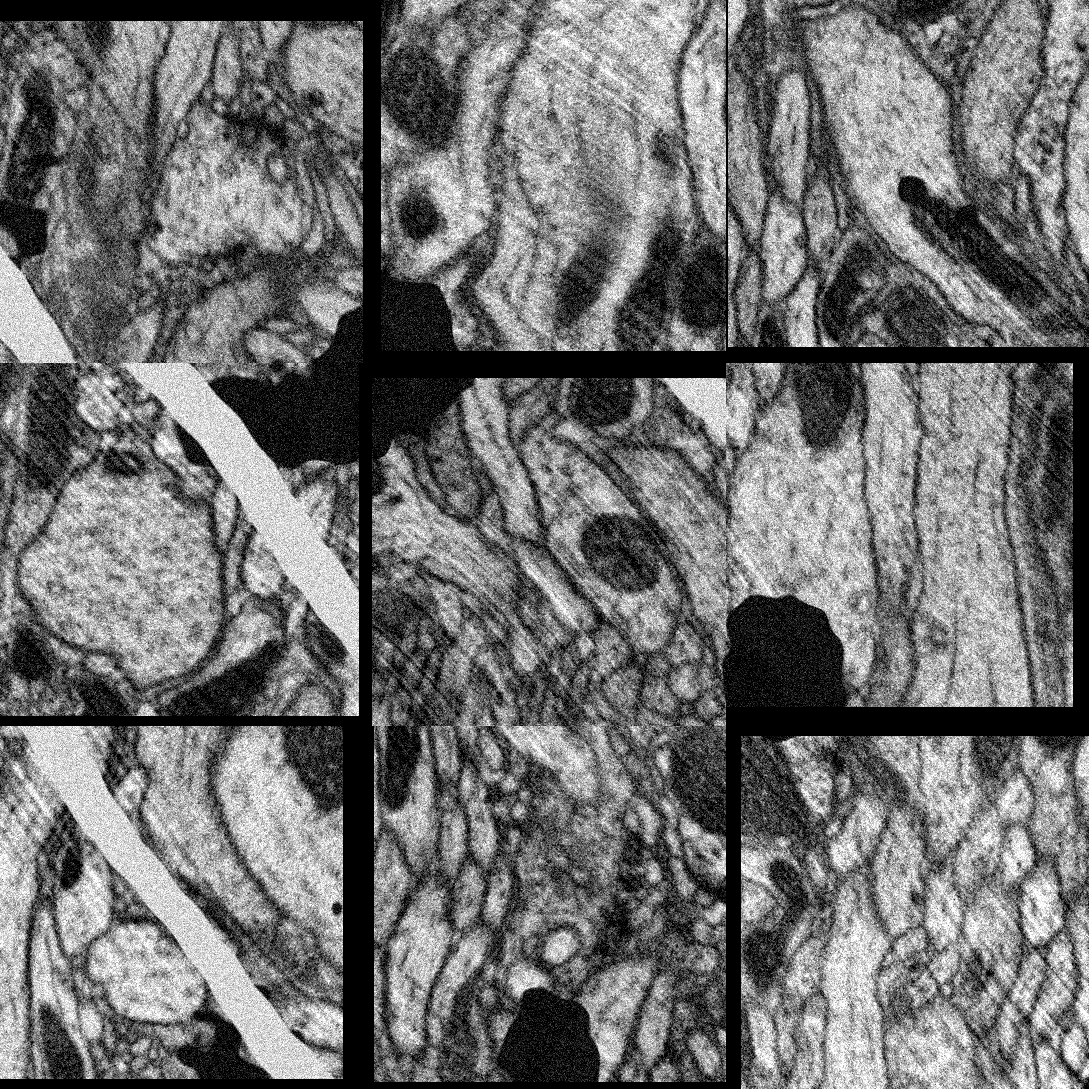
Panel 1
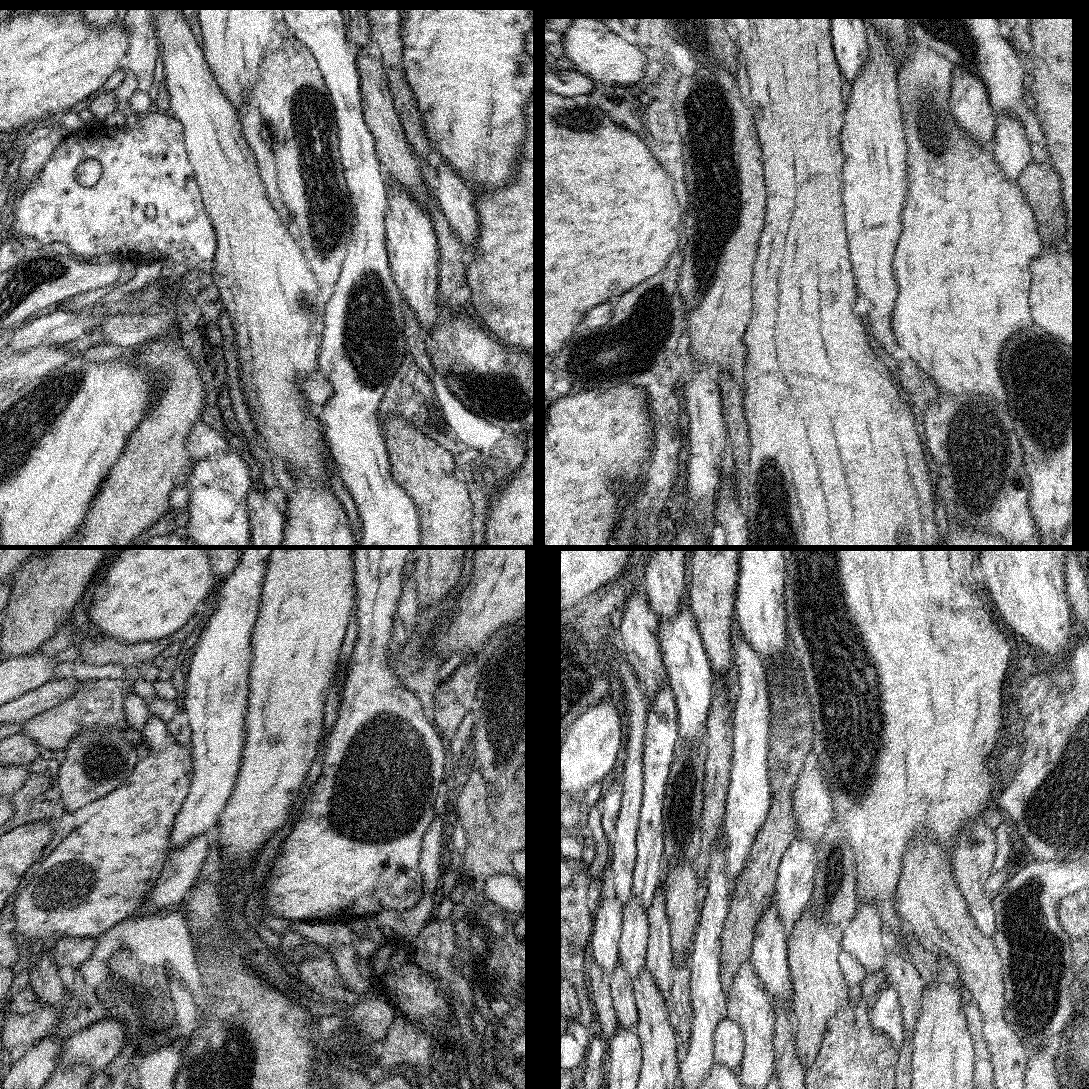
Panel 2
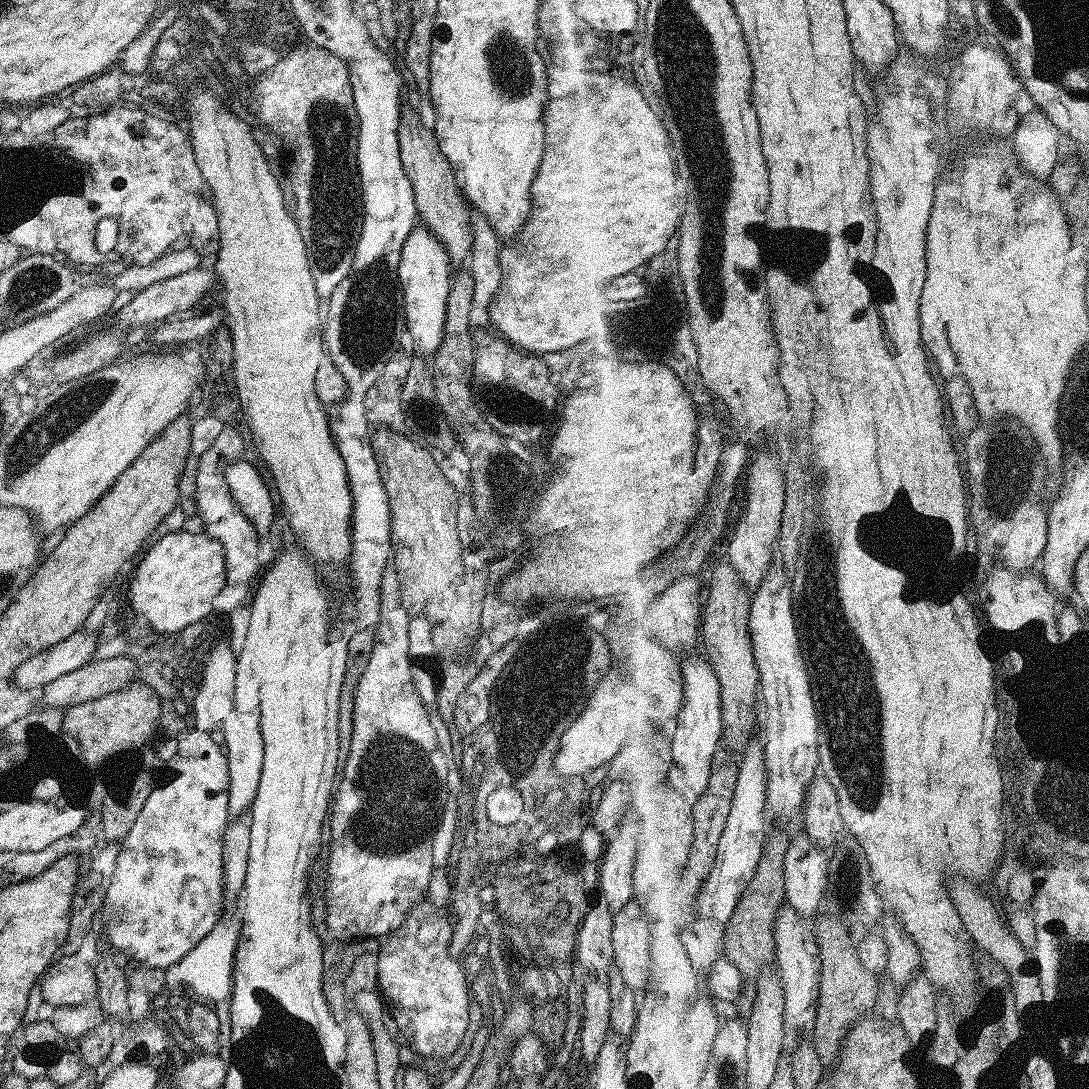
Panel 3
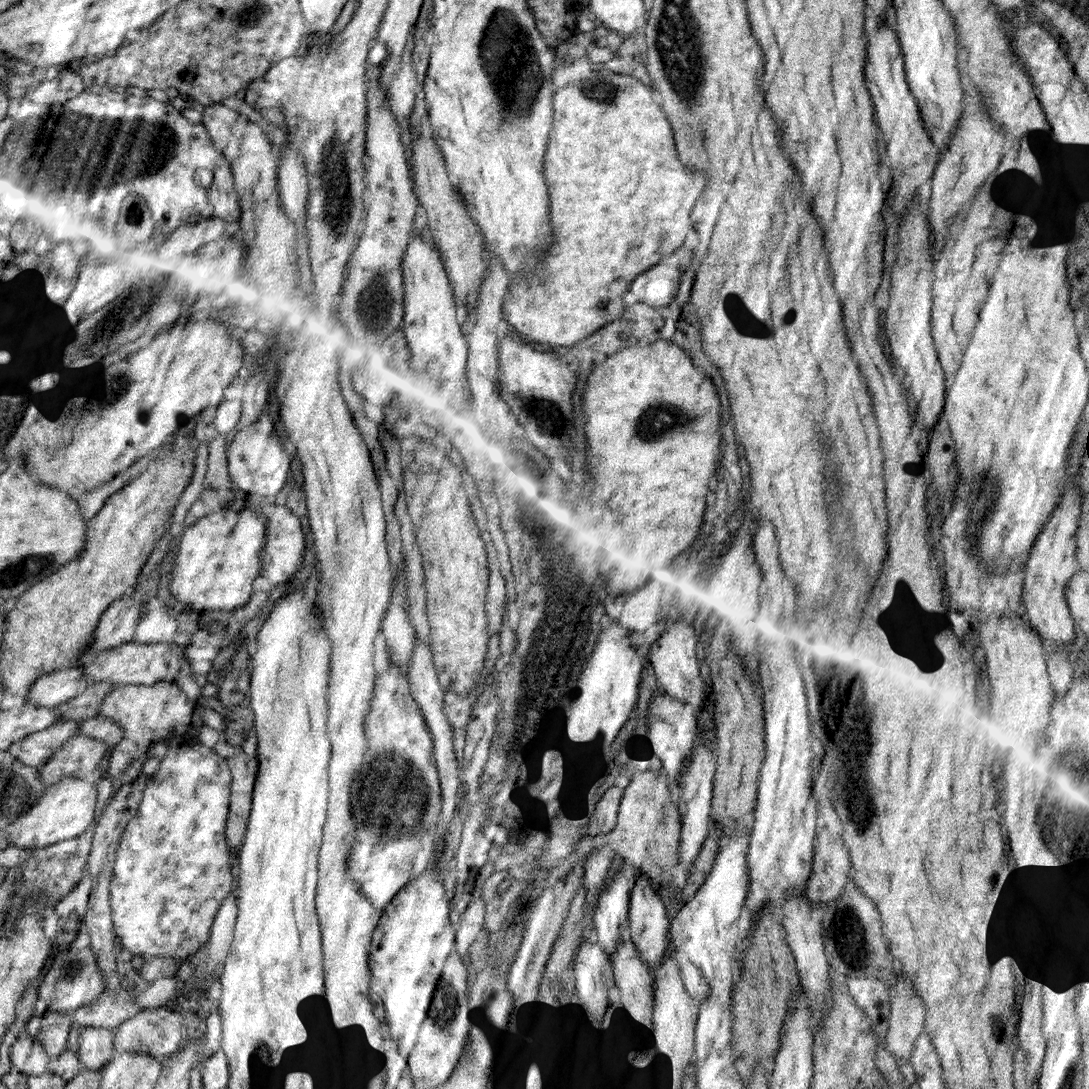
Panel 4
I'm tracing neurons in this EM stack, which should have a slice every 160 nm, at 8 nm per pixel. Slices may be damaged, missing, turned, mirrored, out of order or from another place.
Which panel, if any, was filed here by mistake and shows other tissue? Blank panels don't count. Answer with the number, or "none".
none

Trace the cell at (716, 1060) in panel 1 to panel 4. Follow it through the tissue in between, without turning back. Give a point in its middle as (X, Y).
(399, 1074)

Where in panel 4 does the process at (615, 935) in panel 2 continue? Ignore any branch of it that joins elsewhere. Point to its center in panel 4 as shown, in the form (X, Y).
(594, 976)

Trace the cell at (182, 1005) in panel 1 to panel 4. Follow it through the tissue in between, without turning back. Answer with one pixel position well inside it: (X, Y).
(219, 558)

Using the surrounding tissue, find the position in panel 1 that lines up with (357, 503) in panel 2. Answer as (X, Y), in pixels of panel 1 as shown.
(1067, 116)

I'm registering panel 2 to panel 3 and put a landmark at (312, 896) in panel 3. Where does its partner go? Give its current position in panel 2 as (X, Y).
(286, 875)

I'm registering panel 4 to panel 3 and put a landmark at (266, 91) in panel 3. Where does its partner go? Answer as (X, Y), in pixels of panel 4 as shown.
(270, 73)

